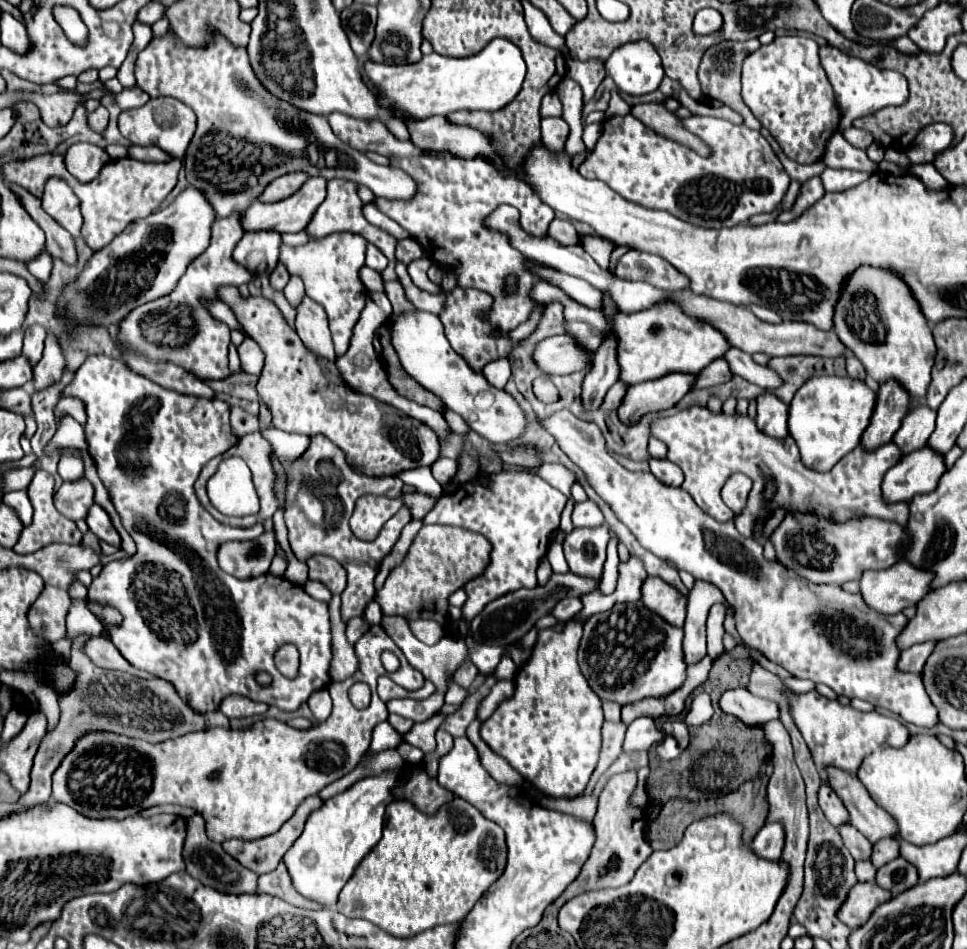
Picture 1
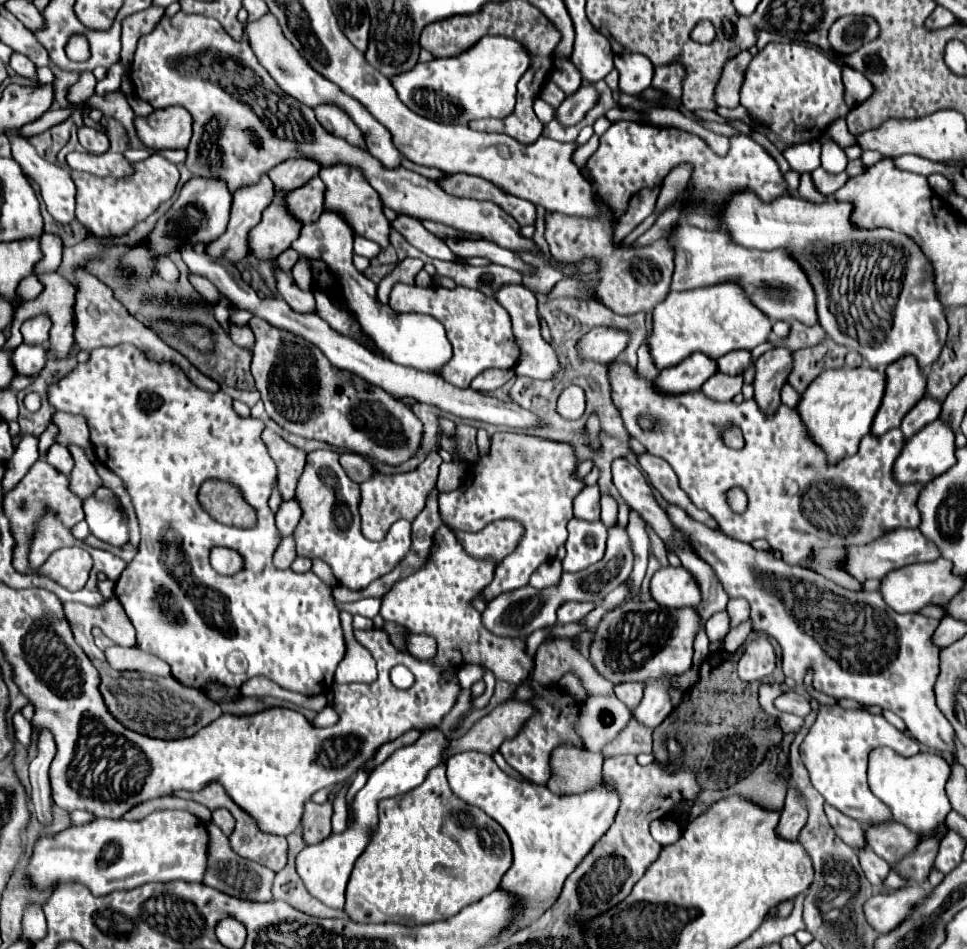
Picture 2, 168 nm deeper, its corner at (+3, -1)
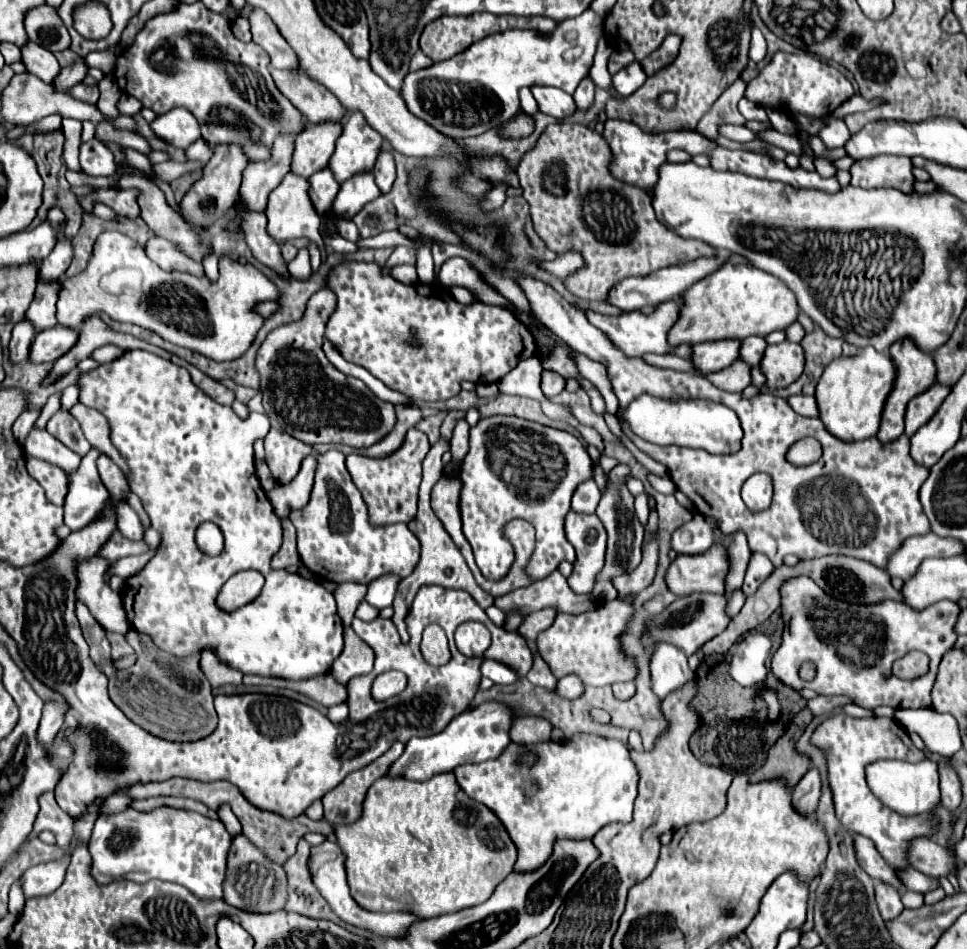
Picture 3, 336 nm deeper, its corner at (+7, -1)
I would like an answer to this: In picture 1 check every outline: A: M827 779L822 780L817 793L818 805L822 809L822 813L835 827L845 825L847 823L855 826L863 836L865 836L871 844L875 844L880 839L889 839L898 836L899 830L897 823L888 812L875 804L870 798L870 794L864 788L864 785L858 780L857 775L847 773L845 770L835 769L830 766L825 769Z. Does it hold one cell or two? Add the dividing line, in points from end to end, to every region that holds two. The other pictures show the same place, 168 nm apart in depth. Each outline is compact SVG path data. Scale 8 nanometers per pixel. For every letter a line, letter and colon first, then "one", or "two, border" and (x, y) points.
A: two, border (826, 780), (829, 787), (845, 807), (849, 822)

